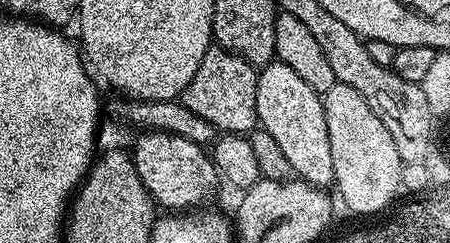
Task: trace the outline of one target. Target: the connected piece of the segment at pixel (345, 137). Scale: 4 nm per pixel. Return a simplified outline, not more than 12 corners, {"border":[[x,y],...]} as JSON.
{"border":[[336,81],[323,95],[336,193],[380,215],[401,184],[391,132]]}

